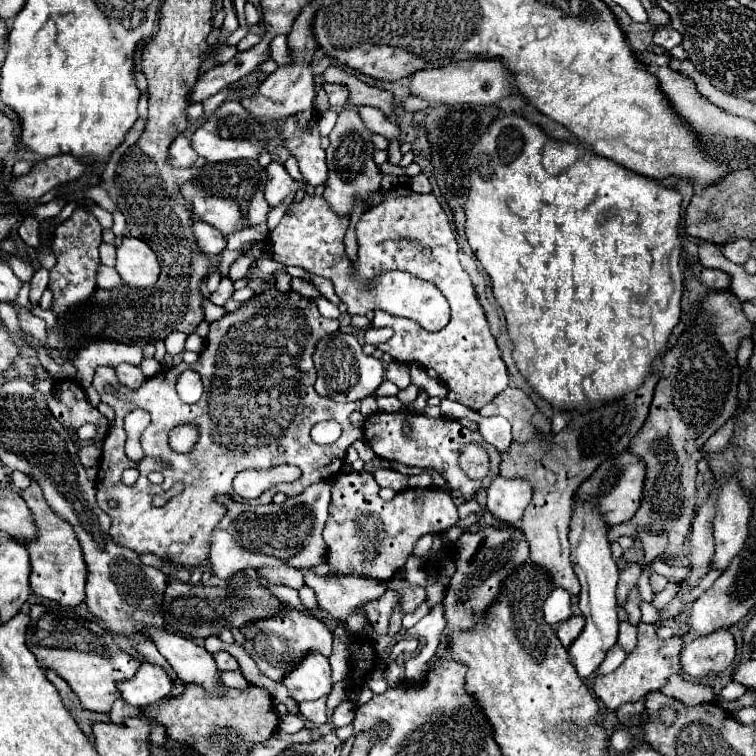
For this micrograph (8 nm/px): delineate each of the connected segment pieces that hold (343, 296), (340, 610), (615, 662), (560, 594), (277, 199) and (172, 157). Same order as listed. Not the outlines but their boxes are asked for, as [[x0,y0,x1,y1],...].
[[268,196,450,332],[304,570,386,632],[594,644,626,676],[544,588,572,624],[264,162,308,208],[168,136,198,168]]

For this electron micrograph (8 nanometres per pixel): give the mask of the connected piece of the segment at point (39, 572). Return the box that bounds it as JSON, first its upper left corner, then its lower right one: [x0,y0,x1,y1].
[22,480,86,606]

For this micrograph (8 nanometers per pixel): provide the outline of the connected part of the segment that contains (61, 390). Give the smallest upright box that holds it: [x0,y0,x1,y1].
[48,382,108,430]

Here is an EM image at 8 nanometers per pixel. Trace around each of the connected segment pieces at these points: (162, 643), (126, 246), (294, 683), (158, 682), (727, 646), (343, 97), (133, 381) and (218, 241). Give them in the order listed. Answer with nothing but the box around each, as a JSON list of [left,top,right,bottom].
[[148,630,226,696],[116,238,160,288],[282,650,332,702],[120,662,174,706],[680,628,734,680],[324,84,350,110],[116,362,146,388],[192,220,226,254]]

